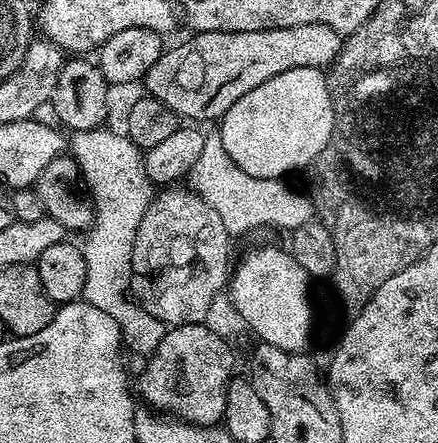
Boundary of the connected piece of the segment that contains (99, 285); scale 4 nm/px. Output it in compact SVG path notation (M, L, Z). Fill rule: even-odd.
M107 128L72 132L69 137L69 153L75 156L83 172L83 181L91 192L89 200L95 207L95 223L86 230L87 242L81 245L85 255L85 285L81 297L113 318L126 344L128 341L133 348L147 355L161 343L165 326L162 321L145 312L129 292L131 256L139 225L157 189L145 171L141 150L122 132L114 133Z

